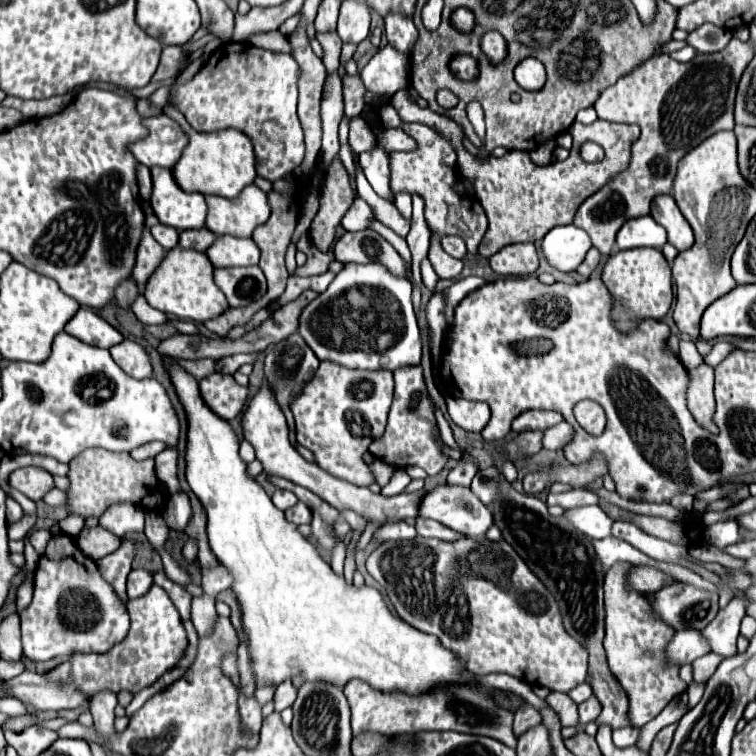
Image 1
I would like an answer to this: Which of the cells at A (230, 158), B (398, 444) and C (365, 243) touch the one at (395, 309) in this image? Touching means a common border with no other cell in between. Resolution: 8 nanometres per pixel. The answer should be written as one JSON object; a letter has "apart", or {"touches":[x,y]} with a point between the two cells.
{"A":"apart","B":{"touches":[407,366]},"C":{"touches":[377,262]}}

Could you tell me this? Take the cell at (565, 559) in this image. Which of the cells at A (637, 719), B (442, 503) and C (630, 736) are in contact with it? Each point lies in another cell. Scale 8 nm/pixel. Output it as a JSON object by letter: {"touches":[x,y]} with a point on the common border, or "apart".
{"A":{"touches":[606,654]},"B":{"touches":[491,514]},"C":{"touches":[622,727]}}

